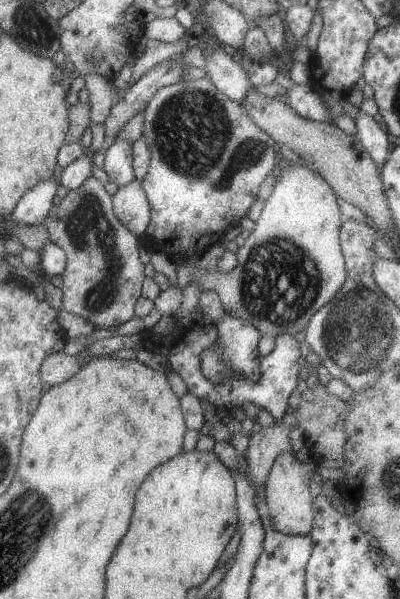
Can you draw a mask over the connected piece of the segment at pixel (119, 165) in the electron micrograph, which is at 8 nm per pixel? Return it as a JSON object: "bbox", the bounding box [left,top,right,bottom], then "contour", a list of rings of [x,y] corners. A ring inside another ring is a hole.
{"bbox":[103,140,136,187],"contour":[[[115,140],[104,149],[105,165],[103,170],[111,182],[119,187],[136,180],[133,167],[133,148],[131,142]]]}

